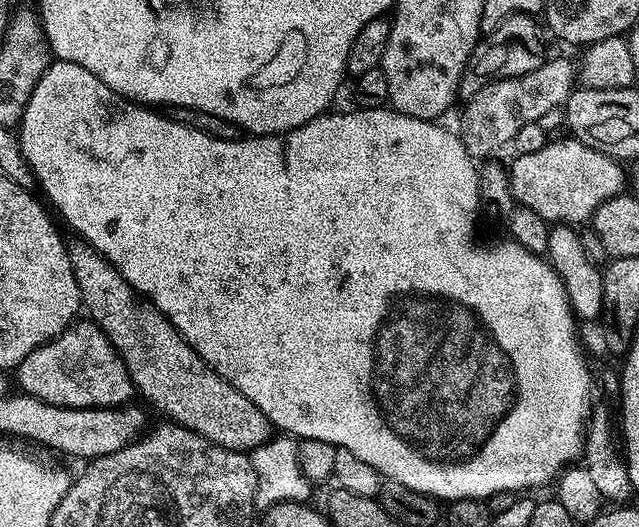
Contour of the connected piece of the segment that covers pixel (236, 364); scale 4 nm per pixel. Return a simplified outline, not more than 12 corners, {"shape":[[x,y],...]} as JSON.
{"shape":[[46,68],[43,197],[277,431],[449,503],[594,409],[459,133]]}

